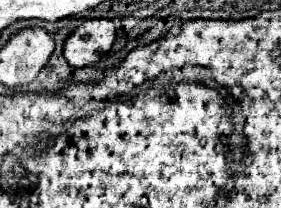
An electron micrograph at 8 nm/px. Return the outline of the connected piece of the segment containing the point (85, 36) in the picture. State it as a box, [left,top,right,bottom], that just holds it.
[64,19,116,67]

